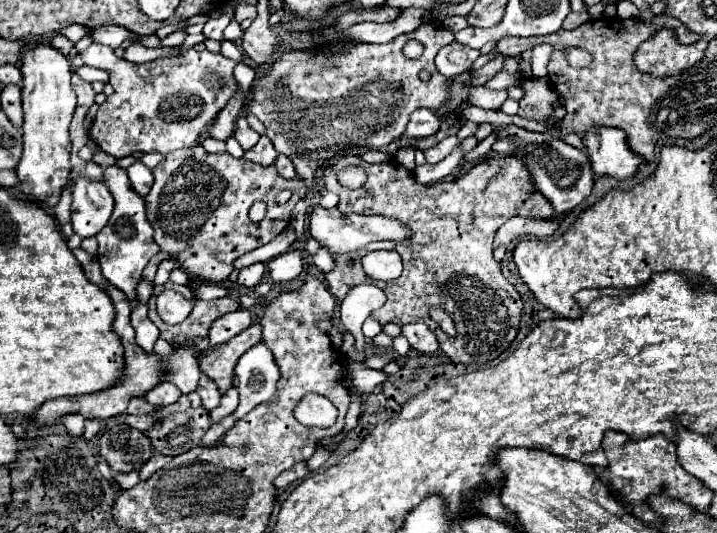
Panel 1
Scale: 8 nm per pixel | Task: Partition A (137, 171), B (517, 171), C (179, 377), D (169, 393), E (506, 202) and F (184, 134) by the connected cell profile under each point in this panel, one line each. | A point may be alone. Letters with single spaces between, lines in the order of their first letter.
A
B E
C
D
F

